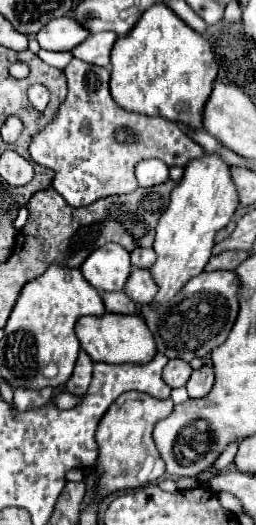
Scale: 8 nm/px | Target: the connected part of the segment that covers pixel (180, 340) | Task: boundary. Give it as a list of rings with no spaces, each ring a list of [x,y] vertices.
[[[201,272],[199,276],[191,278],[187,286],[183,286],[183,290],[175,298],[171,298],[171,302],[165,302],[163,306],[143,306],[141,318],[155,336],[157,350],[167,358],[181,358],[187,362],[191,362],[193,358],[205,358],[227,338],[235,324],[239,312],[237,290],[239,280],[235,278],[235,272]]]

